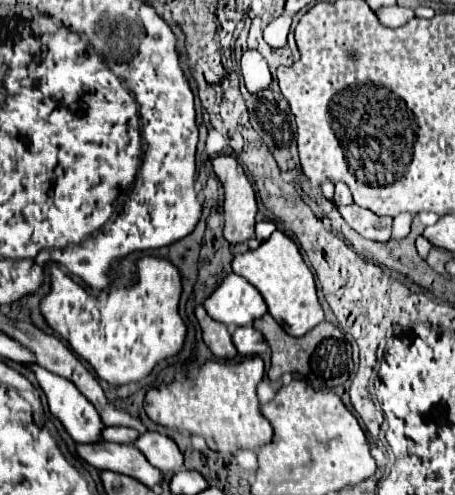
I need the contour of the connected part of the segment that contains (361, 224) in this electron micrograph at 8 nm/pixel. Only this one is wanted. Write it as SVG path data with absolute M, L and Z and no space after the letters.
M358 205L338 207L338 211L344 217L344 221L366 239L388 241L392 237L392 219L390 217L378 217L376 213L362 209Z

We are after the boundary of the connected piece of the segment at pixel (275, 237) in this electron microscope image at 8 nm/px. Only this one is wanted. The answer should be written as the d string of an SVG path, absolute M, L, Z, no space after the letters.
M274 231L272 237L264 241L258 249L236 255L232 261L232 271L248 279L262 293L270 315L290 335L300 337L324 321L324 311L316 297L314 275L304 263L296 243L282 231Z

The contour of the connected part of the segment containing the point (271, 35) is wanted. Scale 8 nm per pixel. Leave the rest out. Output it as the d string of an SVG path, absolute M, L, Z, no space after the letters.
M280 15L264 29L264 39L268 41L270 47L284 47L286 45L290 23L292 23L292 19L288 15Z

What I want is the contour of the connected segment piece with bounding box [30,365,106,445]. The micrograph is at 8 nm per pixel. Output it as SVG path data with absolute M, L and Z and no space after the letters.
M30 365L30 369L36 373L36 379L42 387L42 391L46 393L46 399L48 399L48 409L50 413L66 427L66 431L72 435L72 439L76 443L90 443L90 445L96 445L102 441L102 431L106 429L100 421L100 415L96 413L94 405L90 405L90 401L76 389L76 385L72 385L70 381L64 381L64 377L58 377L54 373L48 373L44 367L40 365Z

